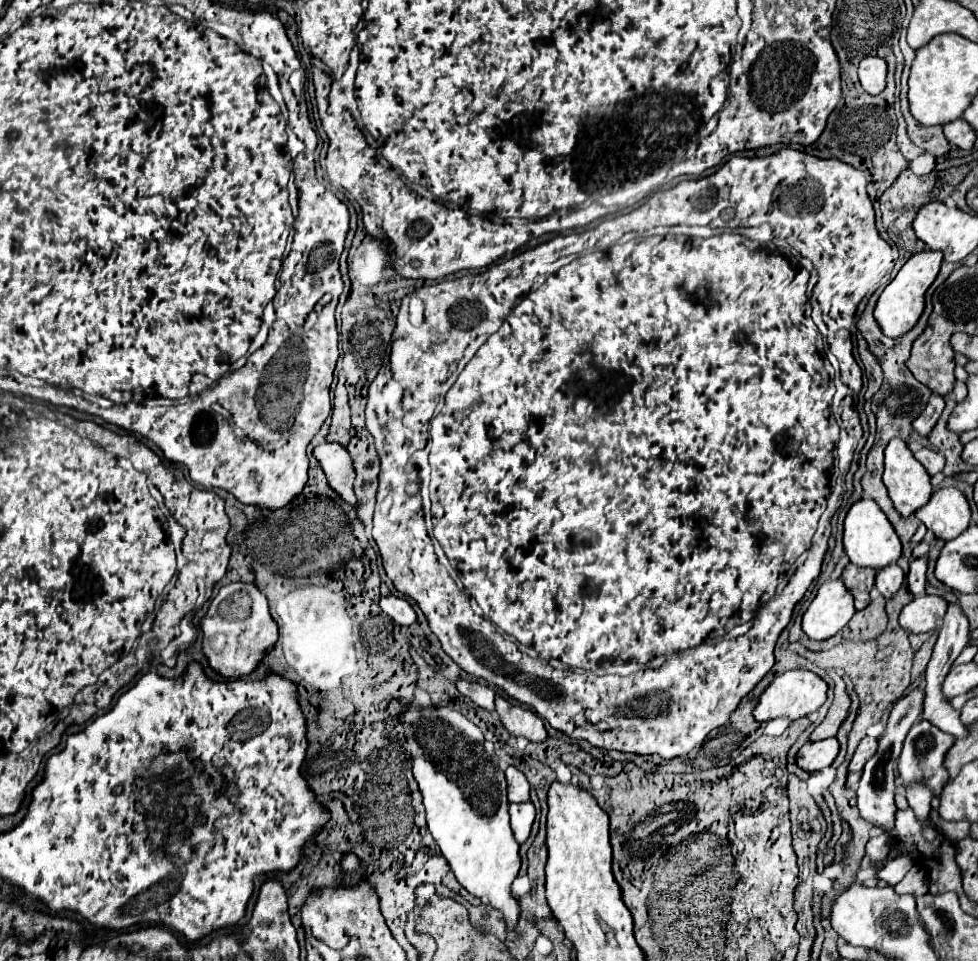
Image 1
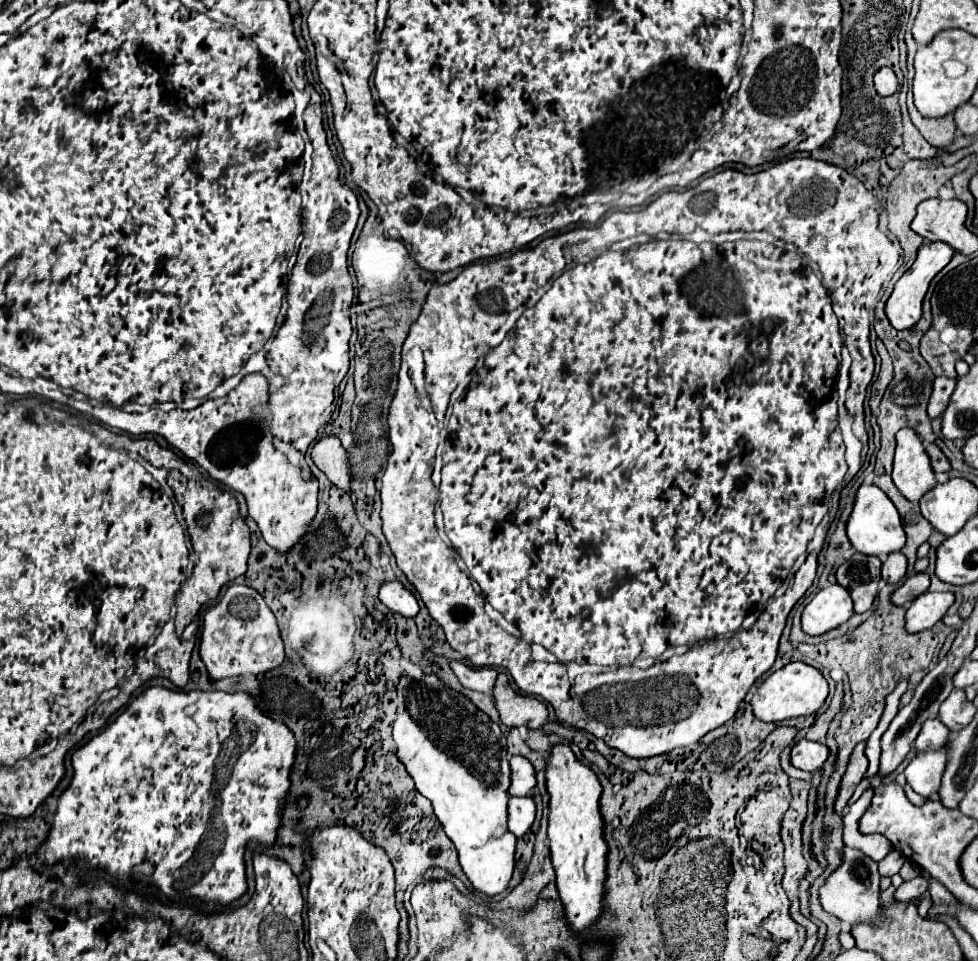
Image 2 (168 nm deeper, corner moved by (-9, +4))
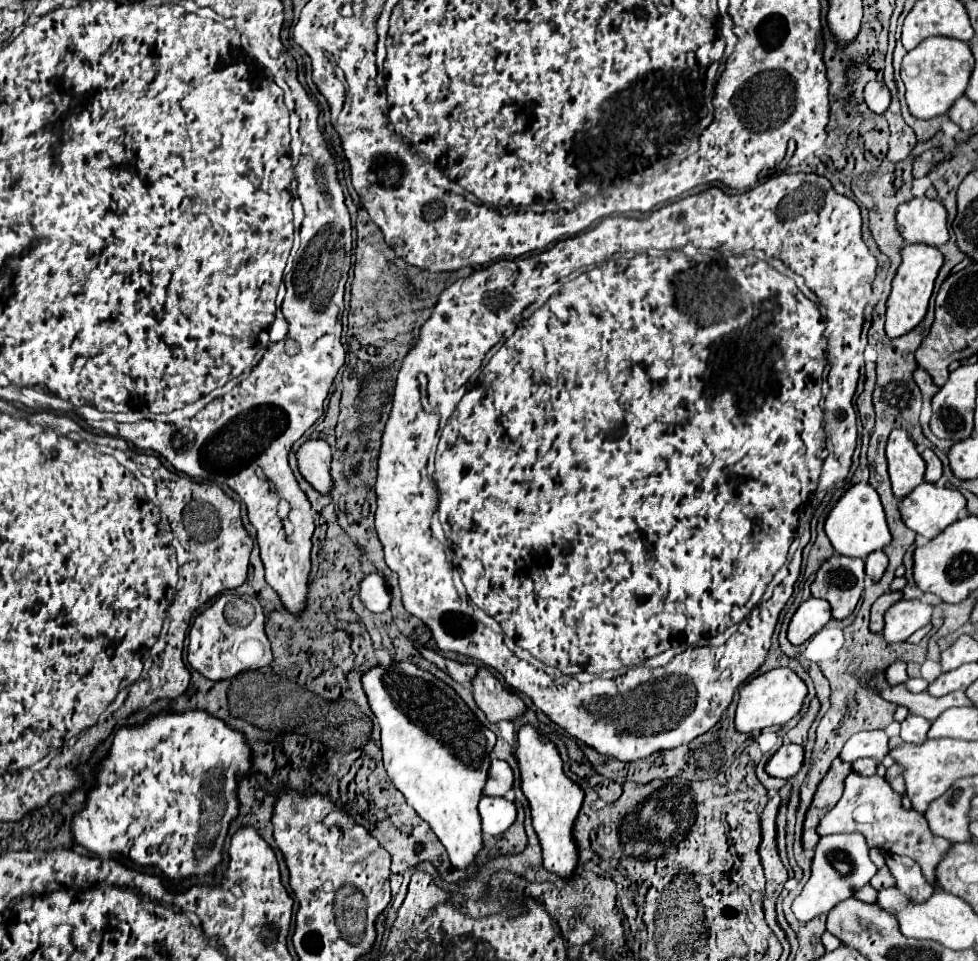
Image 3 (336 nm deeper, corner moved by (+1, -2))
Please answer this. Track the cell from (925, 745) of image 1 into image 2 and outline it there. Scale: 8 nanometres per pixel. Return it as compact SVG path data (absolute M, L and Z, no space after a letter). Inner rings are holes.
M928 719L918 737L916 737L916 751L930 751L930 749L940 749L950 737L950 731L946 729L946 725L942 725L936 719Z

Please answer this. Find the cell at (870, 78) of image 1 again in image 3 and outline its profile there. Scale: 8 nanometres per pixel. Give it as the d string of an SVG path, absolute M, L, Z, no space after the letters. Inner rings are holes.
M870 81L864 89L864 101L874 113L884 113L890 105L890 91L884 83Z

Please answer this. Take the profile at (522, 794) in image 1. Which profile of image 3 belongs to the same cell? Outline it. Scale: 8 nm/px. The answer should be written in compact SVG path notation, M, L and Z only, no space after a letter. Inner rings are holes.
M494 759L488 771L488 785L484 787L484 795L488 797L504 797L514 785L514 773L506 761Z

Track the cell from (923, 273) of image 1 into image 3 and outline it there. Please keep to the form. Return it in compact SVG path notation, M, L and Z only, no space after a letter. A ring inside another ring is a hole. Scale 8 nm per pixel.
M916 243L916 245L906 245L902 249L902 265L892 281L892 293L886 301L886 333L888 333L888 337L906 335L924 319L928 299L934 289L934 279L942 265L944 265L944 255L936 247Z

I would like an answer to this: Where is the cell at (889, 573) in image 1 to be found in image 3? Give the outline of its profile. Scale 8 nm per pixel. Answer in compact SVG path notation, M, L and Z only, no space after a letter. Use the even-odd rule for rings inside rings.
M876 551L876 553L866 557L866 575L872 581L880 581L886 567L888 567L888 557L884 555L884 551Z

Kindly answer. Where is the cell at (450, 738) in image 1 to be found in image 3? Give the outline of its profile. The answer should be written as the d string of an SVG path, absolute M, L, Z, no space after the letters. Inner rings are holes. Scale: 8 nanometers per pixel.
M392 663L388 669L374 667L364 673L362 687L368 695L372 713L380 721L384 767L388 771L388 777L402 791L408 805L414 807L414 811L436 833L440 843L446 847L452 865L456 869L472 867L476 863L476 855L484 849L478 803L484 797L484 785L488 781L490 769L490 753L496 745L496 735L482 723L478 723L476 715L456 695L452 687L412 663Z

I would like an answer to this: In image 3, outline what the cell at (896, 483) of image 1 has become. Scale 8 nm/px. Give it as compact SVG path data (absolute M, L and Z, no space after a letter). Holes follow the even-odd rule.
M894 429L886 445L888 471L892 481L892 493L896 499L904 499L916 485L924 481L924 459L916 451L908 433Z

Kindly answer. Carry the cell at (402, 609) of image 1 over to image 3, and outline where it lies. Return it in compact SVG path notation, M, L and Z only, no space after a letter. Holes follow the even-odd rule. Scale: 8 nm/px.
M370 573L364 577L364 581L360 583L360 597L364 607L372 613L386 613L390 609L392 597L388 591L388 583L378 573Z

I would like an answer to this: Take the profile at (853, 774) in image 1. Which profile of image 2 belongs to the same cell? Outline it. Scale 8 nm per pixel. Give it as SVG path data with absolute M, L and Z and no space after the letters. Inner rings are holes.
M858 743L850 755L850 761L848 761L848 769L846 773L842 775L842 783L840 783L840 789L838 789L838 799L836 799L836 813L842 813L844 805L848 803L848 799L852 797L856 785L862 781L862 777L866 775L866 769L868 769L868 759L864 755L864 747L866 743Z

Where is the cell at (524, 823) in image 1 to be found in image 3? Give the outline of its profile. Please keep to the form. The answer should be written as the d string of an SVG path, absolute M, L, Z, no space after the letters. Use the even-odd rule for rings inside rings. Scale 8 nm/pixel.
M482 797L480 815L484 835L498 837L516 821L516 807L504 797Z

